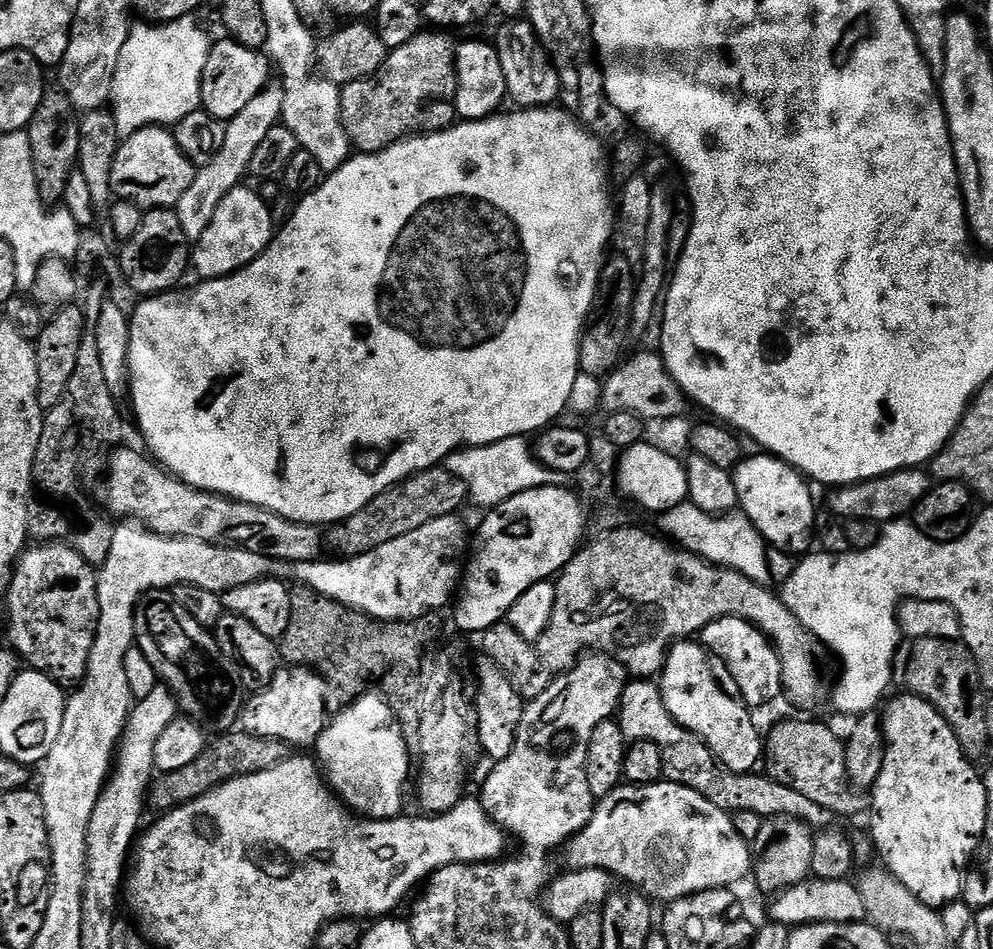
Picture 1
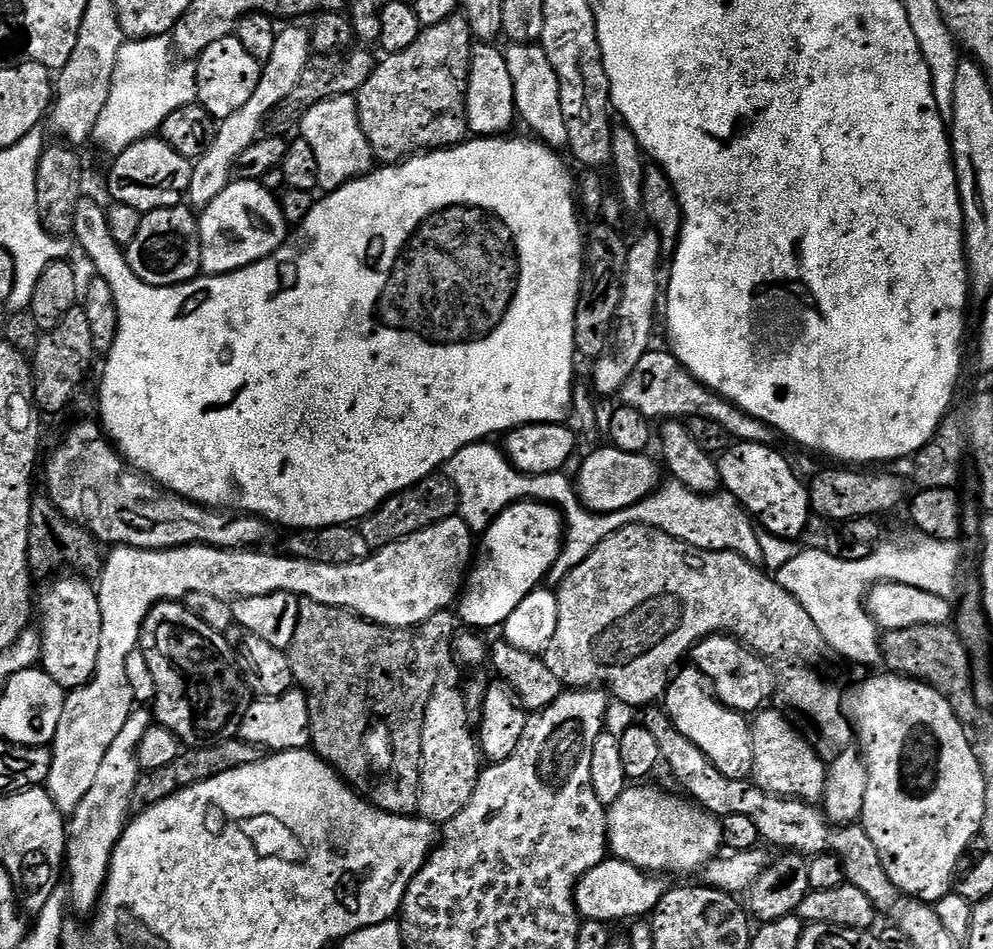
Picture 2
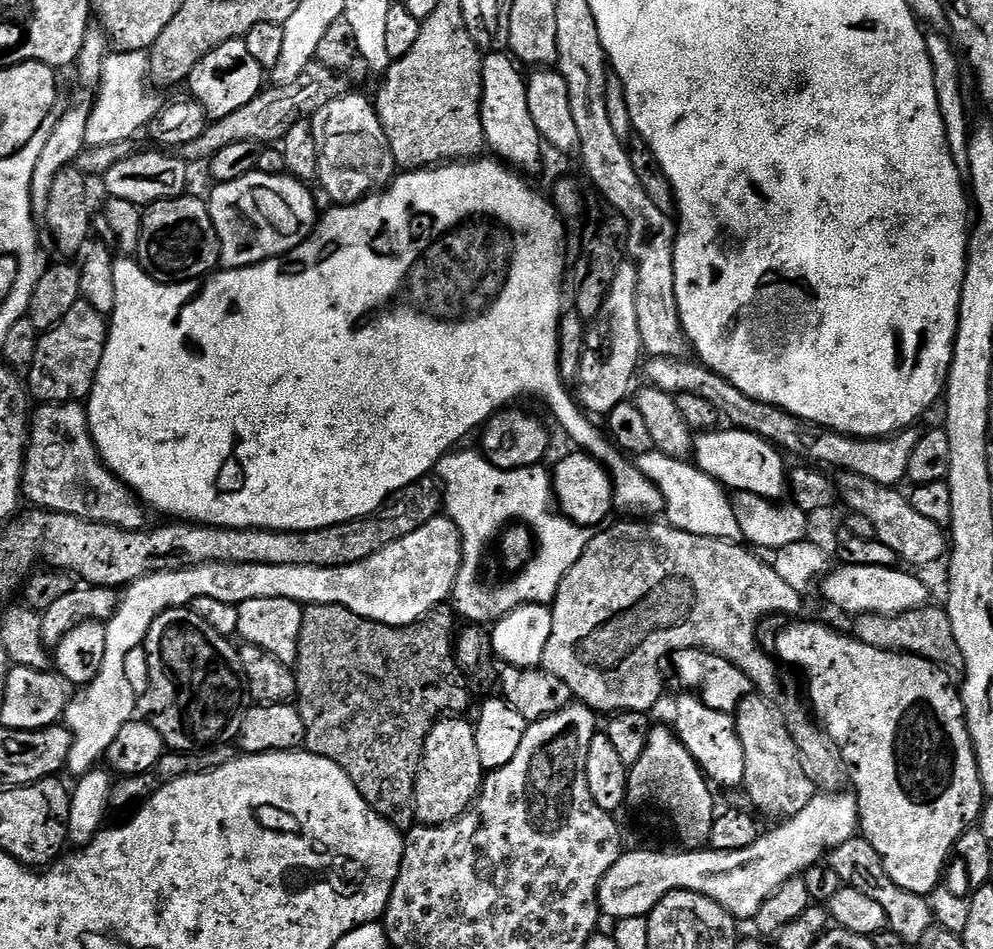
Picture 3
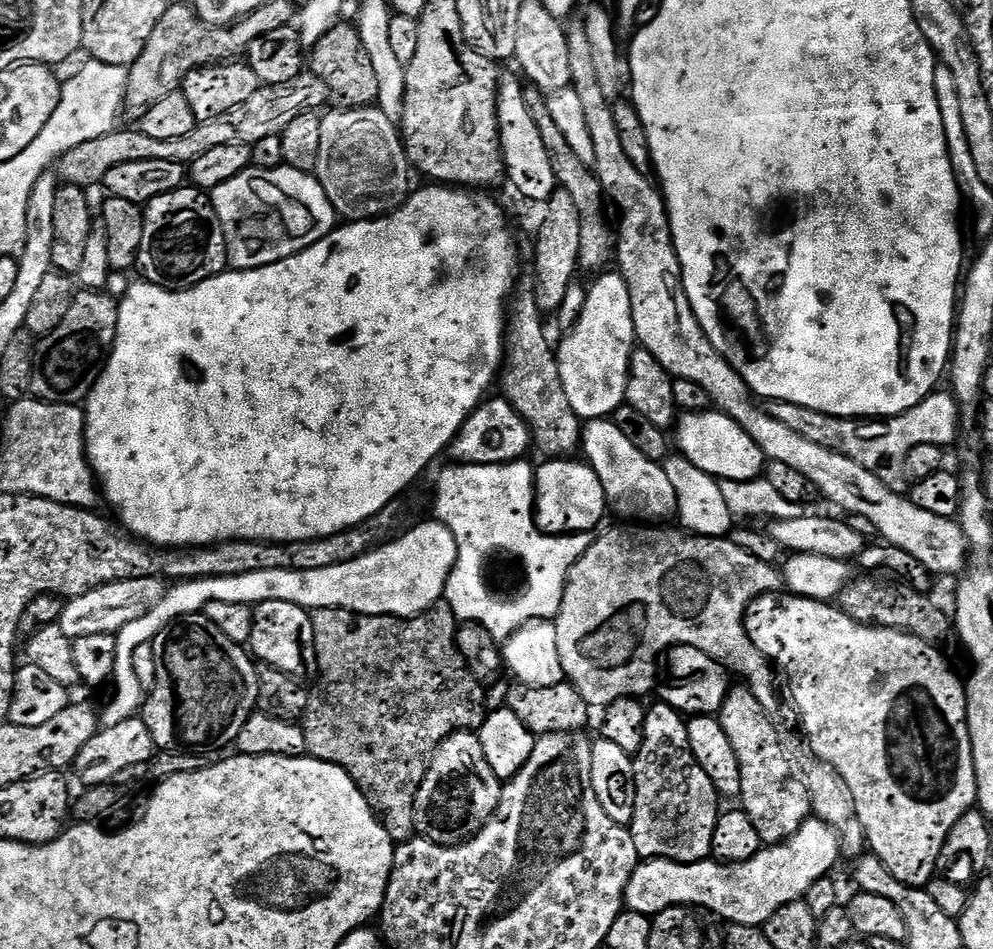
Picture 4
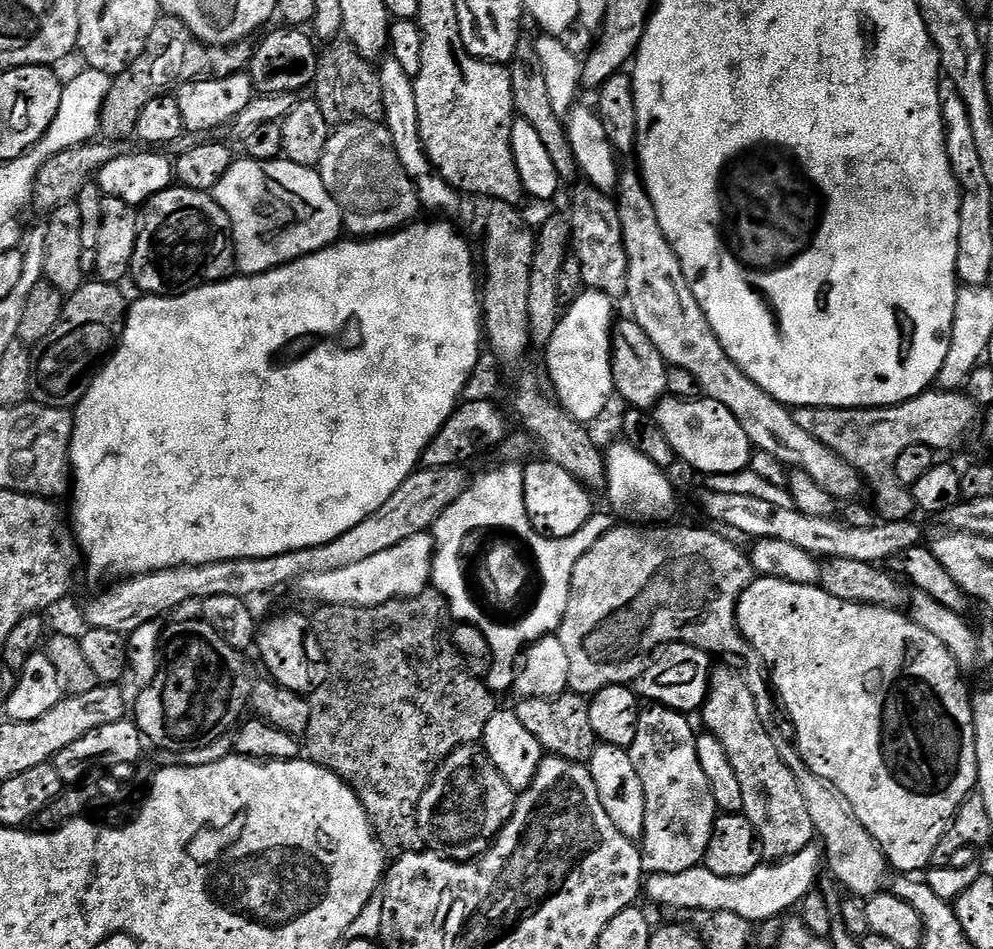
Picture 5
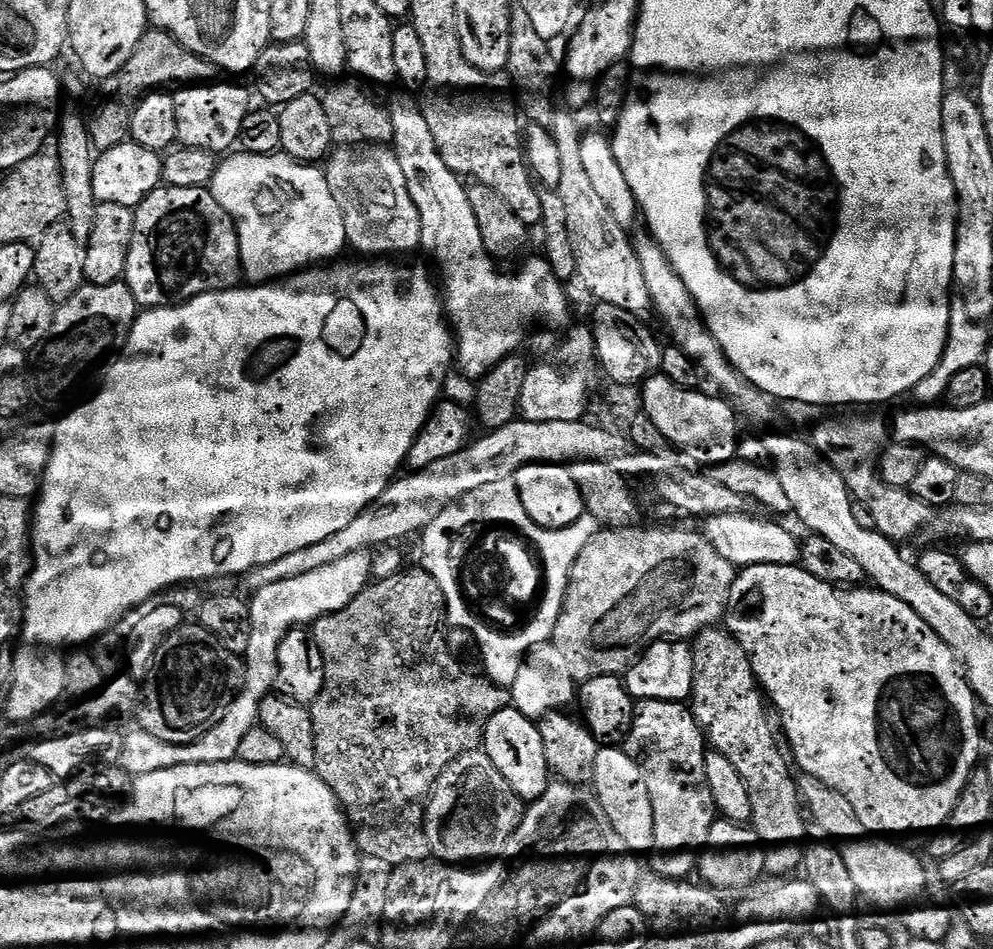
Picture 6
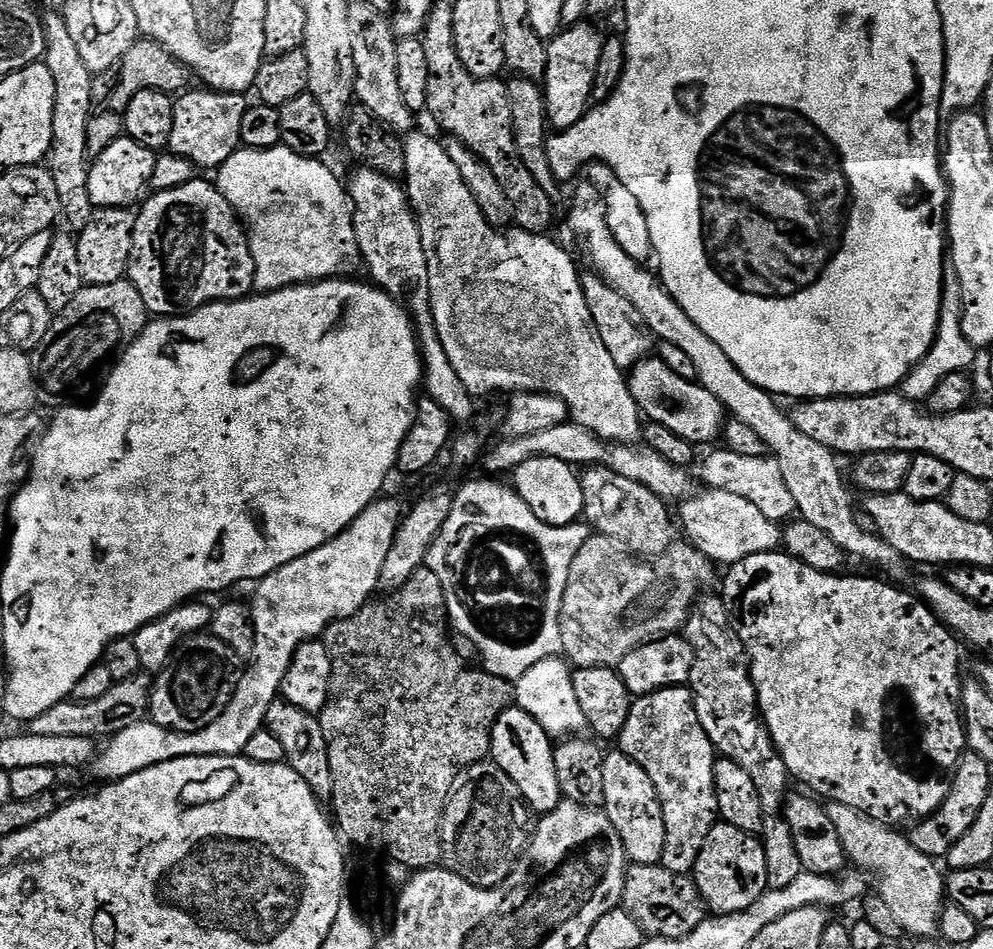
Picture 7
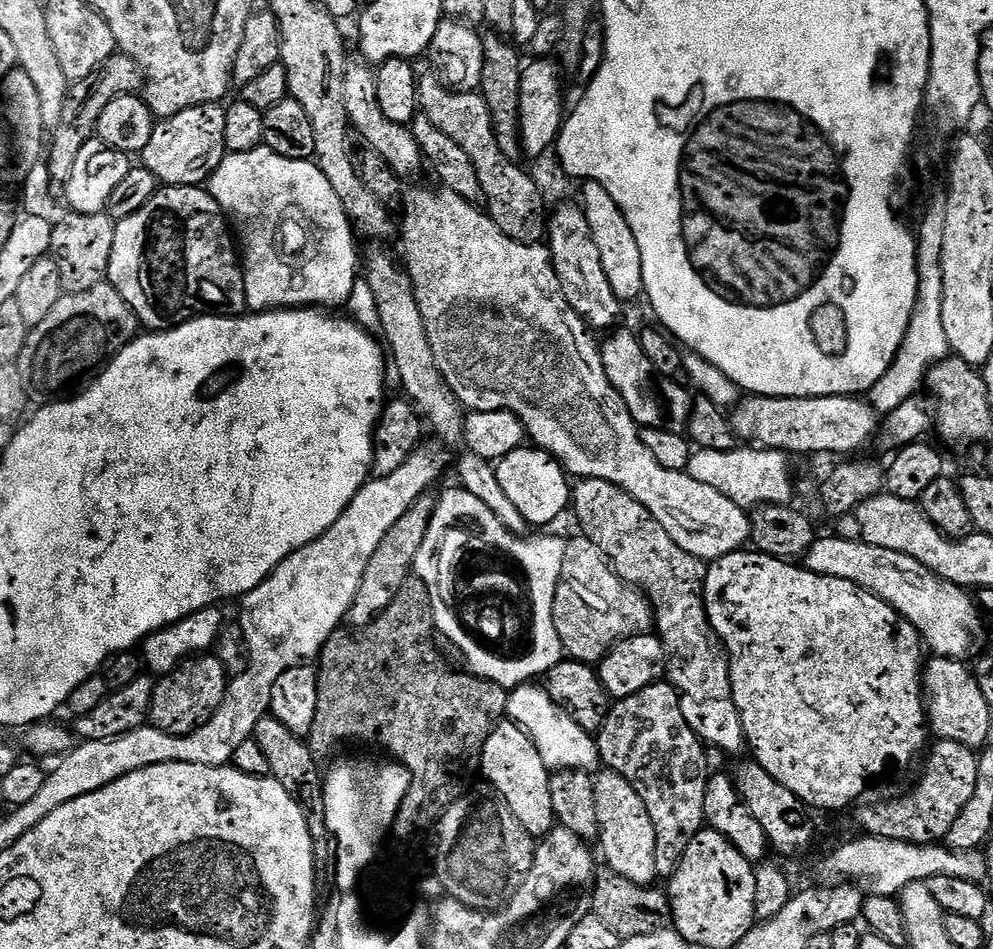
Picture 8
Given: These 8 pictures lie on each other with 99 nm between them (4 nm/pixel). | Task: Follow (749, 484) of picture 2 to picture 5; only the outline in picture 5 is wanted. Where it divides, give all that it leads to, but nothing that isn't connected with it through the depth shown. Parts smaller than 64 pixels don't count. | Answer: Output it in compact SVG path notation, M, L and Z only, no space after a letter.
M665 395L654 409L656 424L662 426L666 442L676 451L681 461L685 460L692 468L704 472L705 477L722 474L738 474L751 465L753 446L746 430L738 426L738 418L722 406L707 398L699 400L679 400Z

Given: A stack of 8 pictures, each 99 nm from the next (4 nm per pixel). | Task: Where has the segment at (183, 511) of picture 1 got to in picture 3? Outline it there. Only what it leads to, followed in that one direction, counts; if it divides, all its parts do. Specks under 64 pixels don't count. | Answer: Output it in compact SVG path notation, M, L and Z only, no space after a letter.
M83 403L45 404L31 413L30 431L28 433L28 451L24 453L24 479L22 481L22 496L29 505L40 510L61 512L89 520L92 524L109 524L127 532L138 532L145 527L145 505L140 503L139 496L128 485L123 484L117 476L104 464L92 431L88 425L88 413Z

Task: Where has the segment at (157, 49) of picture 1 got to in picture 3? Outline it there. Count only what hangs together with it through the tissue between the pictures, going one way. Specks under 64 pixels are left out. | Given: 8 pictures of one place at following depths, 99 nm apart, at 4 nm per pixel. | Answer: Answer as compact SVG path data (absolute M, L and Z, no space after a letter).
M113 51L104 59L104 69L94 96L88 123L89 141L96 144L123 144L131 141L135 132L143 133L162 107L162 100L155 94L148 79L148 52Z

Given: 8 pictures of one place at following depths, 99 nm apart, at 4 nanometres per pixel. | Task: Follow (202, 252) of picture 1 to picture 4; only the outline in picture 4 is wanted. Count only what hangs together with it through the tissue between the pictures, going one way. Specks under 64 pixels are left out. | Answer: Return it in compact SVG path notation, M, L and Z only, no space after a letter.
M250 166L238 178L230 178L230 182L211 189L210 195L222 222L228 263L236 270L282 262L326 238L338 224L334 206L315 175L287 166Z

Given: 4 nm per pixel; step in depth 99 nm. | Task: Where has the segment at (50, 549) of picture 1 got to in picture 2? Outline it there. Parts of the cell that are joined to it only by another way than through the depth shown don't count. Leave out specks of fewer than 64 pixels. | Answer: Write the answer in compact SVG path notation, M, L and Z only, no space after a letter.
M65 575L65 580L52 584L44 593L38 596L38 629L41 634L41 661L43 671L58 682L58 686L65 690L83 688L92 681L98 666L98 646L102 642L102 610L97 589L89 581L75 575Z

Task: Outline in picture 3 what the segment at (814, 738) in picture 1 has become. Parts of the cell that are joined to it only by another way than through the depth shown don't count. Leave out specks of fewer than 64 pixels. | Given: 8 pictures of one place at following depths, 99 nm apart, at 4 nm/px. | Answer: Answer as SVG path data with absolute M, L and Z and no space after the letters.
M759 694L745 698L736 707L736 729L742 738L742 750L746 753L746 778L742 785L745 792L760 808L765 808L776 818L798 814L798 810L812 801L818 789L800 758L800 751L786 730L786 722L776 707Z

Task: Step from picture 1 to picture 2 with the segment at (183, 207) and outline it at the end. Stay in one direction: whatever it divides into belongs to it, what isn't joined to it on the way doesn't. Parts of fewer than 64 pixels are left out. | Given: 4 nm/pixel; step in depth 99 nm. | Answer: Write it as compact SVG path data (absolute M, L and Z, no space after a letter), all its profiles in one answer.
M307 27L288 28L285 32L283 29L277 35L274 54L270 54L270 58L263 61L260 81L254 94L250 94L250 99L246 101L246 106L242 106L242 110L230 114L230 118L219 121L210 150L206 150L206 154L202 154L200 159L193 163L186 197L187 203L193 209L204 209L207 204L214 202L214 198L218 198L218 194L222 194L222 190L226 190L228 184L233 183L236 159L240 157L242 150L246 150L246 146L250 146L258 139L273 110L292 93L294 86L298 86L309 59L310 32Z

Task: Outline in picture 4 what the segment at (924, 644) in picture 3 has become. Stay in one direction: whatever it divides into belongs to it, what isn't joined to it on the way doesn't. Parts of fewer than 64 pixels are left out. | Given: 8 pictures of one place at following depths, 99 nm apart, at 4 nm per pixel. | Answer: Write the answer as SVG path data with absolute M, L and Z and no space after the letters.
M861 575L862 578L849 580L838 597L838 607L850 618L863 624L870 624L874 628L893 628L899 632L909 632L912 636L922 638L928 644L939 645L953 631L954 624L948 616L931 600L932 596L923 592L916 592L909 586L887 588L879 584L871 575Z

